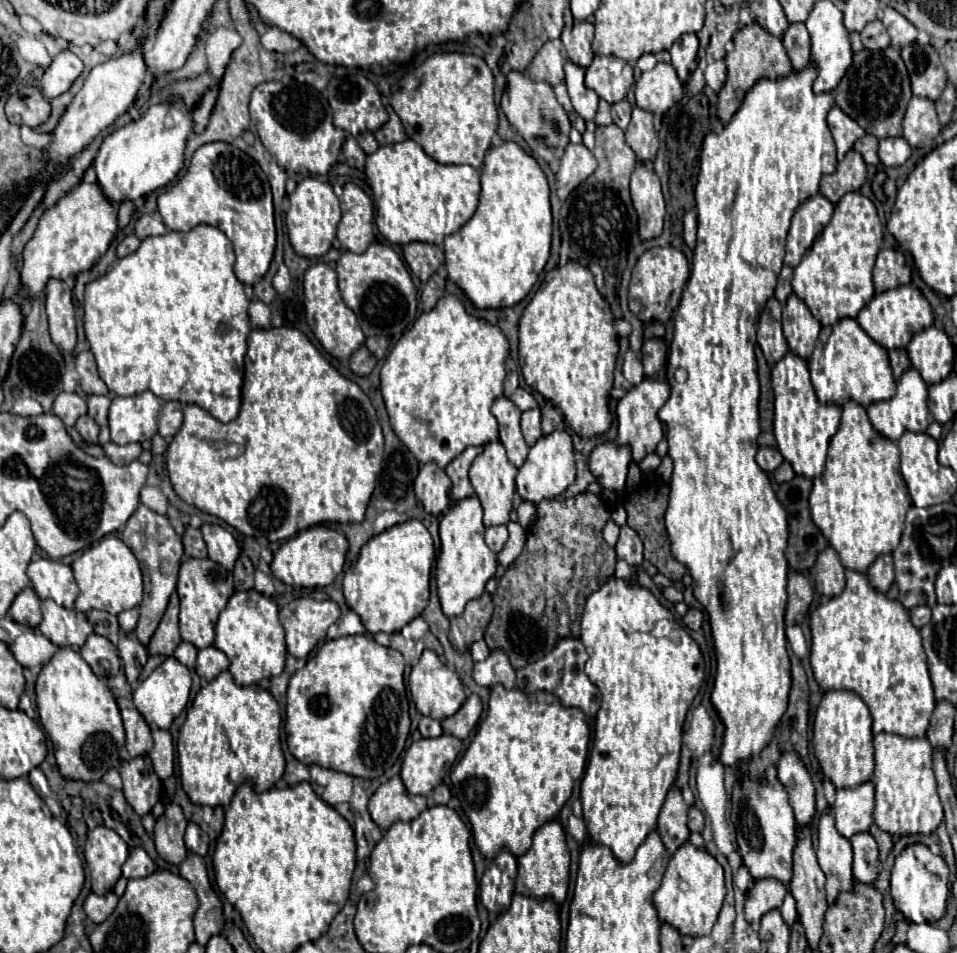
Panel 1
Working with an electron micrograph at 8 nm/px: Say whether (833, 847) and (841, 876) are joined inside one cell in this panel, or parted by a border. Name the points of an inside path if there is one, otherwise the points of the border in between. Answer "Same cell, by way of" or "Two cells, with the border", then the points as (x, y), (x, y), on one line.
Same cell, by way of (840, 862)

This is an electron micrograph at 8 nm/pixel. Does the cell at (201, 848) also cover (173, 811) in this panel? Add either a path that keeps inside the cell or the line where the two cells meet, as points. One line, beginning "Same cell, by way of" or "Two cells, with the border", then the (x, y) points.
Two cells, with the border (188, 821), (188, 826), (186, 827), (184, 835), (184, 841), (188, 853)

